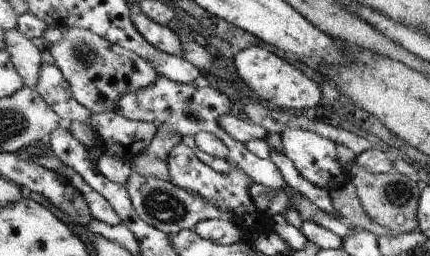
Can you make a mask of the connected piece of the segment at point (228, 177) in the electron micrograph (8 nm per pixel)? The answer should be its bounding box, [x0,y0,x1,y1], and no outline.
[167,142,273,235]

